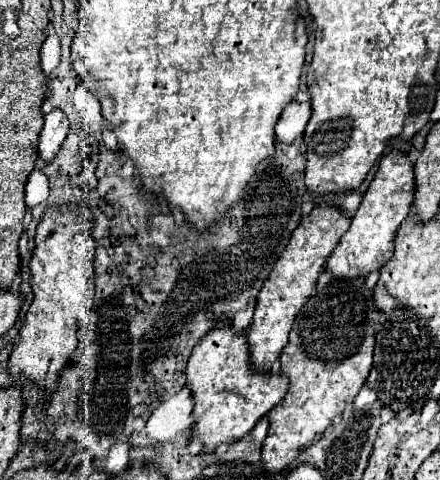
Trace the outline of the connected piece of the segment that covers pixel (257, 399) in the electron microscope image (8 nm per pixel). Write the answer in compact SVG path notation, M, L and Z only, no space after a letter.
M216 324L190 354L186 386L194 398L194 424L190 438L200 438L204 450L214 450L220 444L230 444L246 436L256 422L284 398L288 380L284 376L258 374L250 370L246 334L232 332L228 324Z

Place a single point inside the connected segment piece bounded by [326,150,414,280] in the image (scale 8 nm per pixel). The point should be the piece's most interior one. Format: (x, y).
(367, 246)

